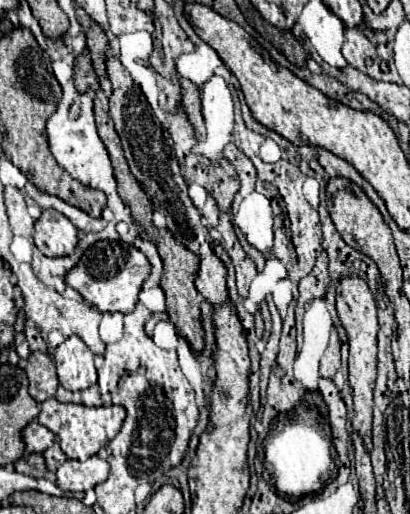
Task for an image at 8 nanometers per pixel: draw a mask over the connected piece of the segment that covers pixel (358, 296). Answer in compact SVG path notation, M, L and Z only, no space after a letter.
M359 276L341 278L337 284L337 314L349 336L349 382L353 388L355 414L373 406L375 364L377 364L377 306L367 282Z

